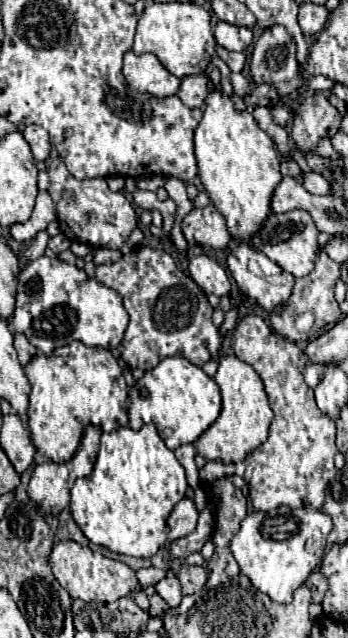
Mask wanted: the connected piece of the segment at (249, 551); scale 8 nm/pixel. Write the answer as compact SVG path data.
M279 506L269 512L251 512L241 522L241 530L233 536L231 552L241 574L245 574L259 592L267 594L273 602L289 604L293 600L293 590L321 564L331 528L331 518L311 506Z

